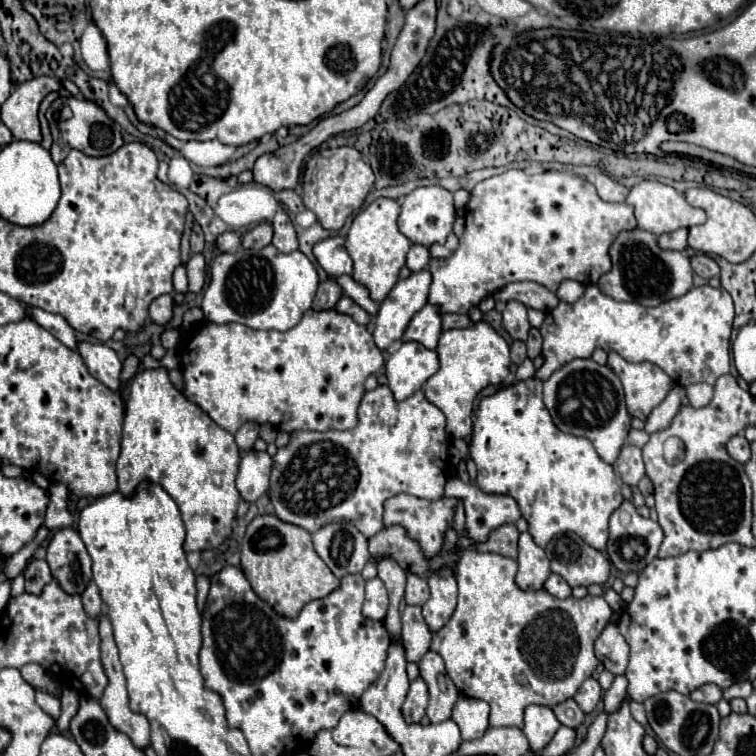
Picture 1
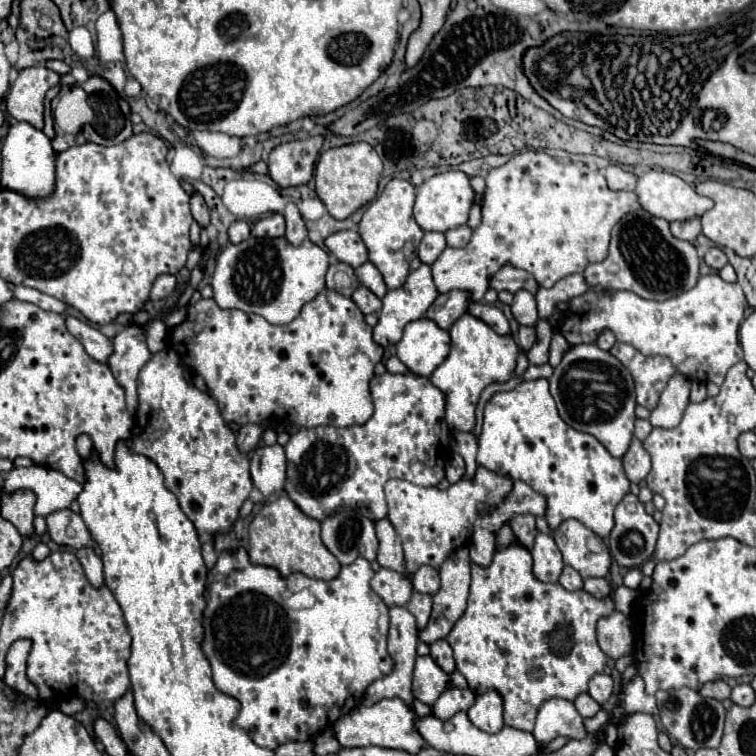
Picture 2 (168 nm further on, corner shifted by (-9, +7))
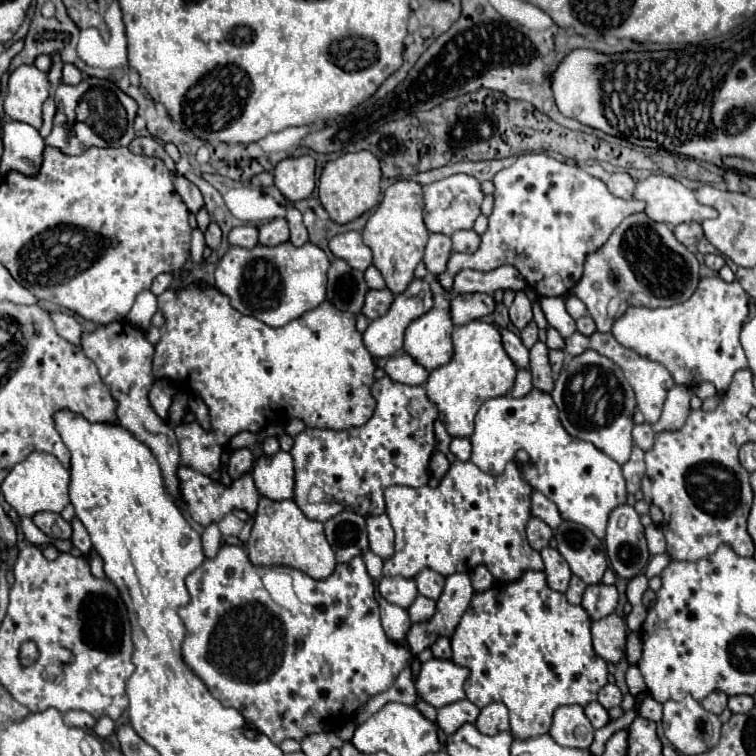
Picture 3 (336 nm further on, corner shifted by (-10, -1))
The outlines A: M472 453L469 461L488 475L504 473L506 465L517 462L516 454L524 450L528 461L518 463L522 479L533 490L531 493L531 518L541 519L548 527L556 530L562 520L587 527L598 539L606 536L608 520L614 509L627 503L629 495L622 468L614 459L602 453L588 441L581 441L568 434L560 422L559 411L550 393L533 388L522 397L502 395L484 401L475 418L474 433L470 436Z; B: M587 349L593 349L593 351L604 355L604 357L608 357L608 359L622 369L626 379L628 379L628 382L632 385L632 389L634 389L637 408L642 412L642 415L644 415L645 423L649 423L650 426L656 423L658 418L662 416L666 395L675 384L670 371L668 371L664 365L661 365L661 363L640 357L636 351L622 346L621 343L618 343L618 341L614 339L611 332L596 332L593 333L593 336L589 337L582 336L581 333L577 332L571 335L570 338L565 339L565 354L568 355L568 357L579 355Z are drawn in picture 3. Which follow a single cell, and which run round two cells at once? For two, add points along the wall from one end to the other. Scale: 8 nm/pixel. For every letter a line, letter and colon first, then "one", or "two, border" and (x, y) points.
A: two, border (533, 490), (539, 490), (544, 494), (555, 505), (563, 519)
B: one

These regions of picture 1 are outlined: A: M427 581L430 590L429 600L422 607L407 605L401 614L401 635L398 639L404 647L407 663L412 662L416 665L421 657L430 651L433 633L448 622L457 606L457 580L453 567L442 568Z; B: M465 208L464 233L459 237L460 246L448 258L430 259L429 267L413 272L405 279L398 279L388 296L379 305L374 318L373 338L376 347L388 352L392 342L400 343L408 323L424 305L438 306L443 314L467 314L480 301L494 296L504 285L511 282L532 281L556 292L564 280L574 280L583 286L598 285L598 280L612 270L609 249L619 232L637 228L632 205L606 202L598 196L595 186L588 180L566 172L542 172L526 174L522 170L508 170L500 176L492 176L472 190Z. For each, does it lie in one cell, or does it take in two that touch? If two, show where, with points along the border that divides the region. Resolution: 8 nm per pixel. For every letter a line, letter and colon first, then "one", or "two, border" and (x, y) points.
A: two, border (422, 607), (421, 614), (425, 623), (433, 632)
B: two, border (427, 268), (431, 274), (427, 302)

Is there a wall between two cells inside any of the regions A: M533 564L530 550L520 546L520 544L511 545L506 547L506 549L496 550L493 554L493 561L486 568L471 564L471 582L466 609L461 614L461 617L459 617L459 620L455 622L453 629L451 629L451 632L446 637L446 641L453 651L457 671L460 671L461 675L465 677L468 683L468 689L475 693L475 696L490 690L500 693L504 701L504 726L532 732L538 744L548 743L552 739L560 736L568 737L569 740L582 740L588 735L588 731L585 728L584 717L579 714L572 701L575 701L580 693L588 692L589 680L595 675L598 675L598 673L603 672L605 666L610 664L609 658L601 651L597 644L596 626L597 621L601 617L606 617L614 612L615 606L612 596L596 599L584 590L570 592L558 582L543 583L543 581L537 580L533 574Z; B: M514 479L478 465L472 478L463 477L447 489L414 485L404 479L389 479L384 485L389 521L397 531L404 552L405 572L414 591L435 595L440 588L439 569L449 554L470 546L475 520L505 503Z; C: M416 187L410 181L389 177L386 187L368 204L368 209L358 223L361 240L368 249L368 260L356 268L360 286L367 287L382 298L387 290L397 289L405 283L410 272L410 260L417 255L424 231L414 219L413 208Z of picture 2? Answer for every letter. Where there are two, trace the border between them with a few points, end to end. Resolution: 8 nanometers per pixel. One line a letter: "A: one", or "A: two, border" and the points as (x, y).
A: two, border (571, 702), (567, 698), (559, 697), (545, 700), (538, 707), (532, 731)
B: two, border (437, 570), (433, 566), (423, 564), (410, 578)
C: two, border (367, 260), (379, 271), (388, 289)

